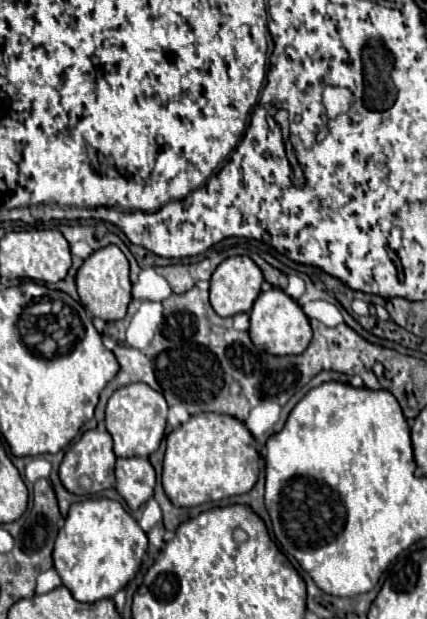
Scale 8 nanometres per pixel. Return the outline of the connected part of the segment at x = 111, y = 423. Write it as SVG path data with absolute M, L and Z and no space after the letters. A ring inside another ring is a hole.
M131 383L117 389L105 409L105 425L113 437L113 451L117 457L149 457L159 449L167 423L167 403L161 393L151 389L147 383Z

